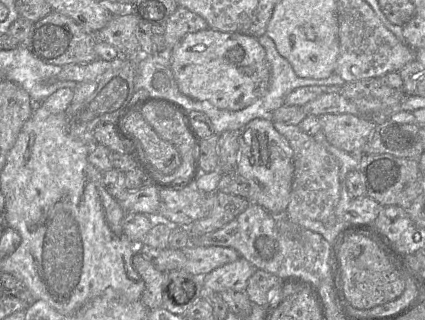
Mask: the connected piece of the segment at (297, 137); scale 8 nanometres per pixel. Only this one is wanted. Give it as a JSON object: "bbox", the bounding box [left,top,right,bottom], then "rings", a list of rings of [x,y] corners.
{"bbox":[274,121,340,227],"rings":[[[274,121],[274,128],[288,140],[293,149],[294,177],[290,202],[286,210],[288,219],[293,223],[297,223],[302,219],[312,219],[323,222],[326,227],[334,226],[334,212],[340,199],[339,161],[325,147],[318,143],[313,136],[302,132],[299,126]]]}

